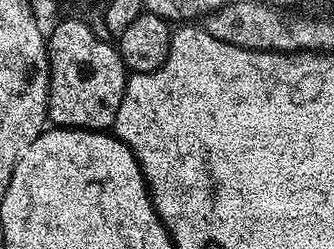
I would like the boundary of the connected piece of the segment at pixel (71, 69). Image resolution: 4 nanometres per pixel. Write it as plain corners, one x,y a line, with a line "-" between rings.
68,18
47,35
48,44
48,122
56,128
111,131
116,124
118,104
122,104
126,67
119,49
98,37
87,21

